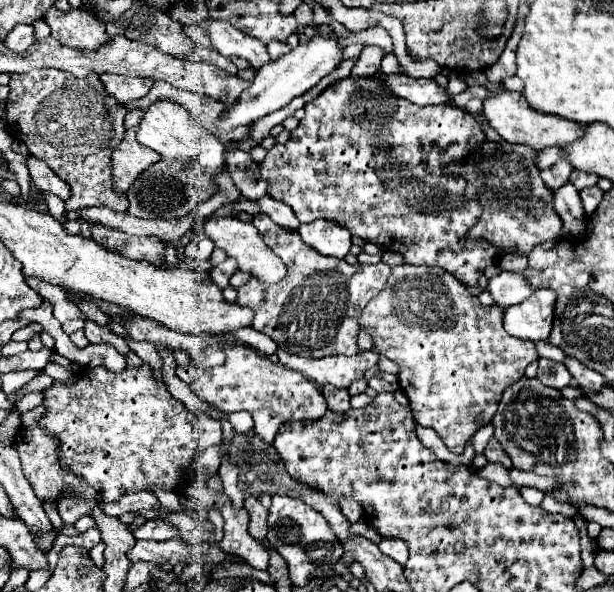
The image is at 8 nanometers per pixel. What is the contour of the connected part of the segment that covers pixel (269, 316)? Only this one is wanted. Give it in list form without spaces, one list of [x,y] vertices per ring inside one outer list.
[[[256,215],[254,221],[264,243],[284,261],[288,275],[276,283],[268,285],[258,279],[250,279],[238,289],[238,305],[246,305],[254,311],[252,327],[268,337],[272,337],[280,349],[300,355],[300,357],[328,357],[328,355],[356,355],[360,353],[356,337],[360,331],[358,319],[366,303],[378,295],[390,275],[386,263],[376,265],[348,265],[344,259],[320,255],[310,249],[298,237],[298,231],[282,229],[274,225],[270,217]]]

